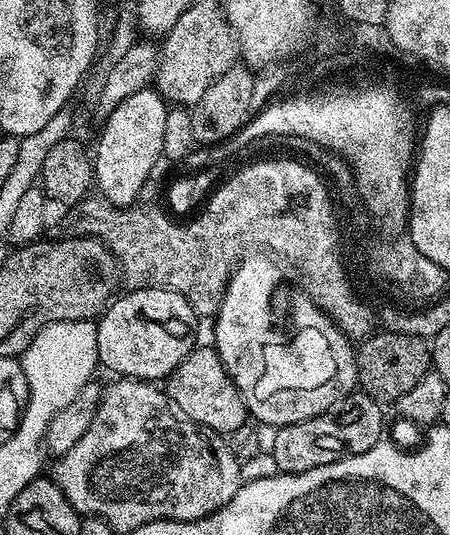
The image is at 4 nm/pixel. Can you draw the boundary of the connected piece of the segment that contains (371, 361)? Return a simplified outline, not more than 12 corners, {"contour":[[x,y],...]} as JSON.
{"contour":[[375,332],[357,346],[361,392],[408,395],[432,369],[425,340]]}

